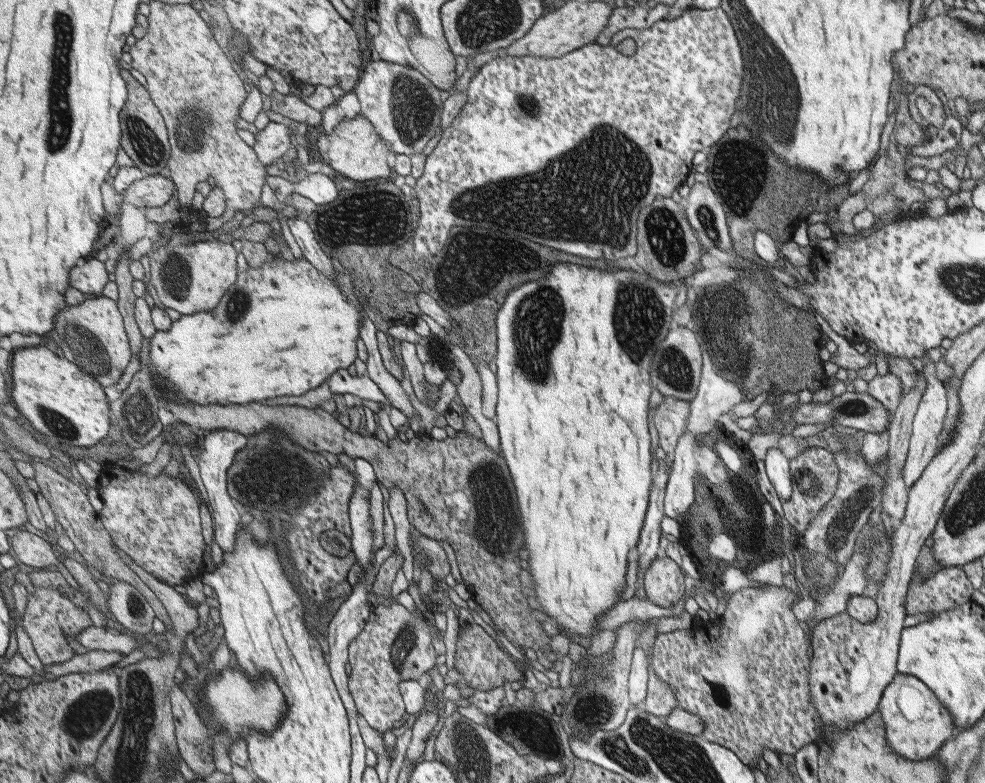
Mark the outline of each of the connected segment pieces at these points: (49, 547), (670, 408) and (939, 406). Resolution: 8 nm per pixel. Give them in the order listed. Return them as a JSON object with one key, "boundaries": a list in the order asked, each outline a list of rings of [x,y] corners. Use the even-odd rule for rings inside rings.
{"boundaries":[[[[20,531],[12,537],[11,542],[15,557],[30,567],[54,569],[54,566],[61,562],[55,546],[32,532]]],[[[673,396],[664,400],[653,414],[654,426],[658,430],[660,446],[674,458],[676,445],[688,427],[691,408],[689,401],[675,400]]],[[[924,354],[921,358],[921,373],[927,380],[912,426],[910,446],[905,465],[903,466],[903,479],[906,486],[911,487],[922,476],[924,469],[932,462],[939,448],[939,434],[942,432],[945,416],[949,410],[948,395],[945,384],[937,375],[935,362]]]]}

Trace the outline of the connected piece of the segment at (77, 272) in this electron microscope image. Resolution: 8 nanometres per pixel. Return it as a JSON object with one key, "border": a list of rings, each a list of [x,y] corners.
{"border":[[[98,258],[83,261],[75,266],[71,272],[71,286],[82,293],[93,293],[102,296],[107,284],[110,282],[110,273],[106,270],[106,261]]]}

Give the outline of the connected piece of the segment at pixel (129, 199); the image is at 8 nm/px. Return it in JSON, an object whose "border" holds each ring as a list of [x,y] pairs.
{"border":[[[167,174],[147,175],[125,191],[125,202],[137,207],[166,206],[176,192],[177,184]]]}

